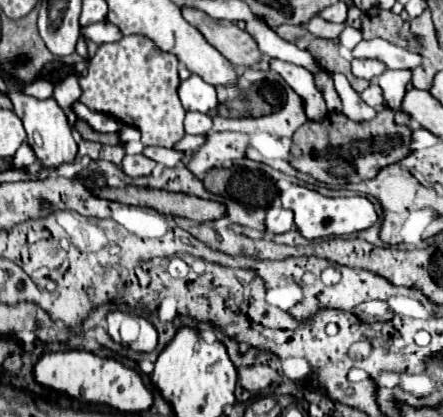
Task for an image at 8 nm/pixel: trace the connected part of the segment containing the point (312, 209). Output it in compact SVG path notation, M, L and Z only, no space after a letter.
M293 185L293 187L285 189L285 191L281 191L279 197L281 197L283 209L293 211L293 215L295 215L293 223L295 223L297 231L307 239L331 237L331 235L347 235L347 233L353 233L353 231L367 229L369 225L373 225L379 219L375 205L369 199L359 197L359 195L333 199L333 197L323 197L313 189Z

